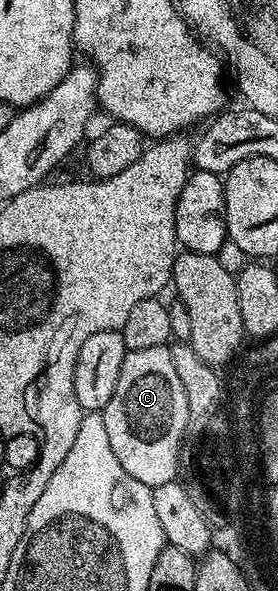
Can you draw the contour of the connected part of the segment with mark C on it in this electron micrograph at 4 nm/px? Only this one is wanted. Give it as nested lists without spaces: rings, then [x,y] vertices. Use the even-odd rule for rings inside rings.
[[[166,346],[127,350],[116,392],[101,415],[112,452],[128,476],[151,488],[179,477],[178,454],[187,437],[188,401]]]

